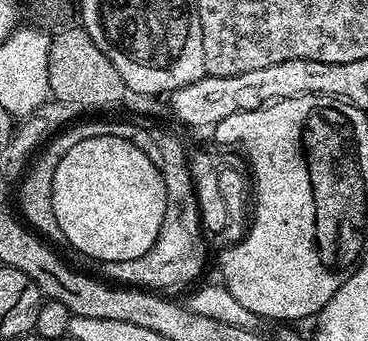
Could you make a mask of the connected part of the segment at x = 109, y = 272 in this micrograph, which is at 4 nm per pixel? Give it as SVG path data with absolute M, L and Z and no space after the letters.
M163 179L166 188L166 212L159 229L158 241L140 257L127 261L106 262L102 265L103 276L115 284L125 287L139 287L154 291L168 291L194 280L202 269L204 253L202 251L202 224L200 206L194 205L194 217L186 217L182 199L172 199L172 179Z

